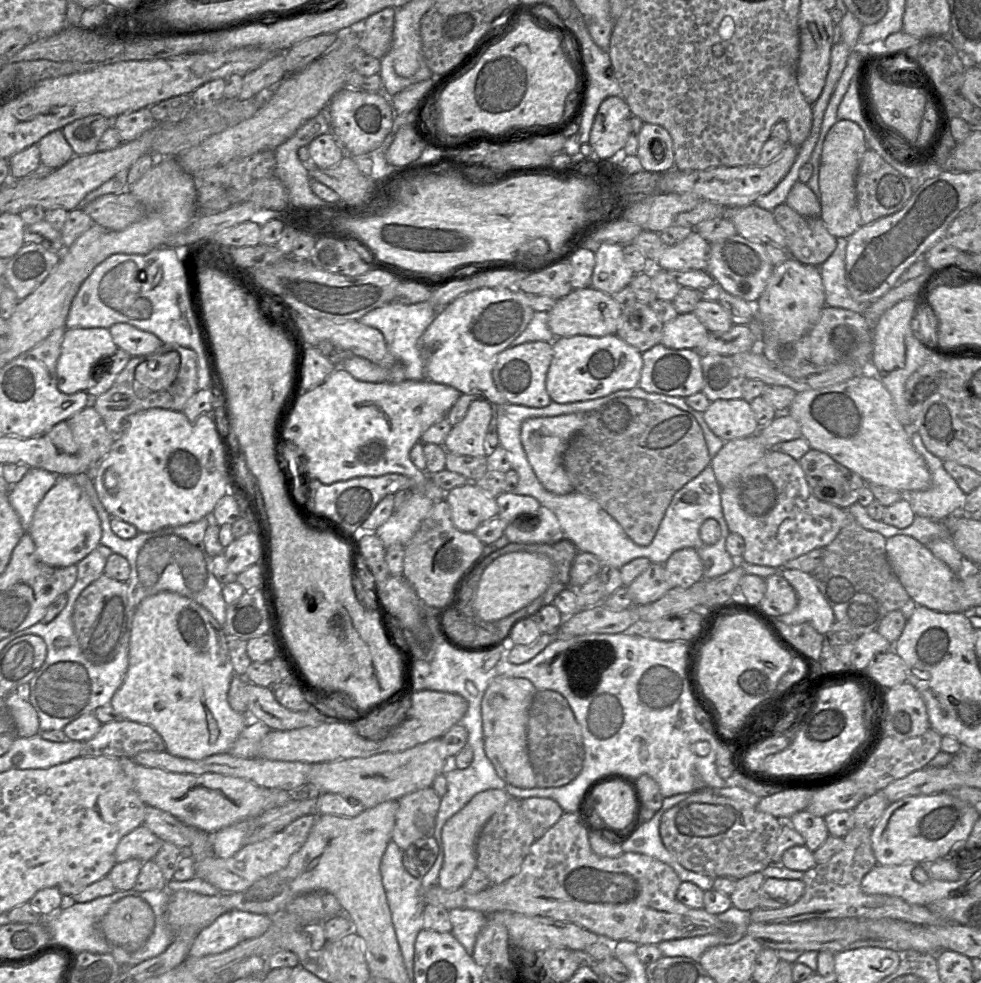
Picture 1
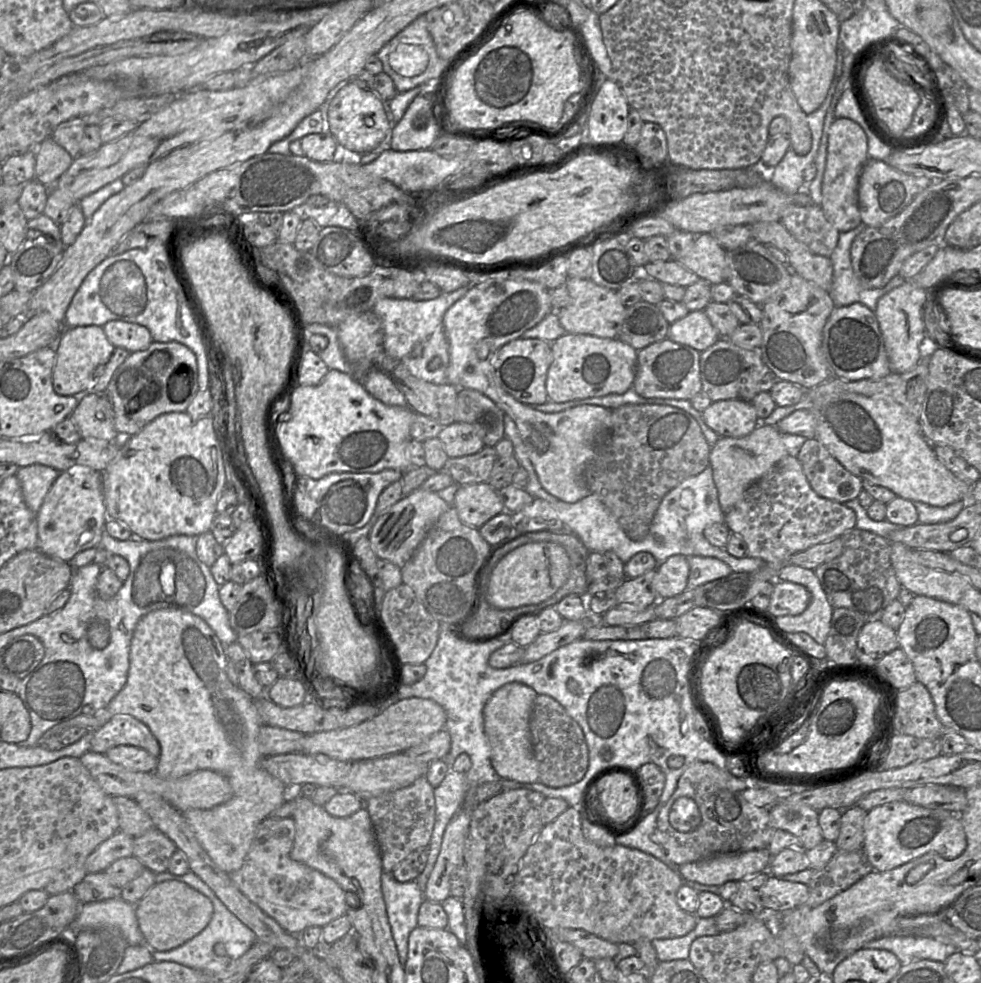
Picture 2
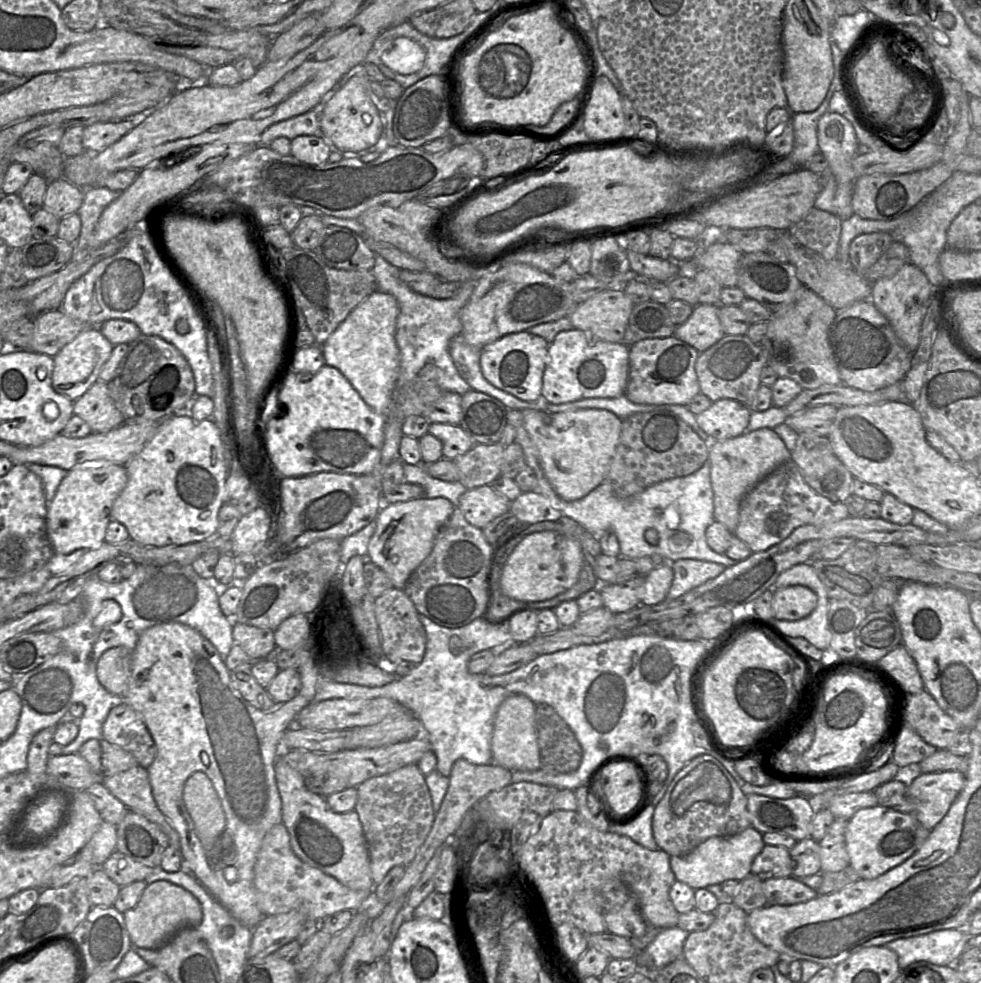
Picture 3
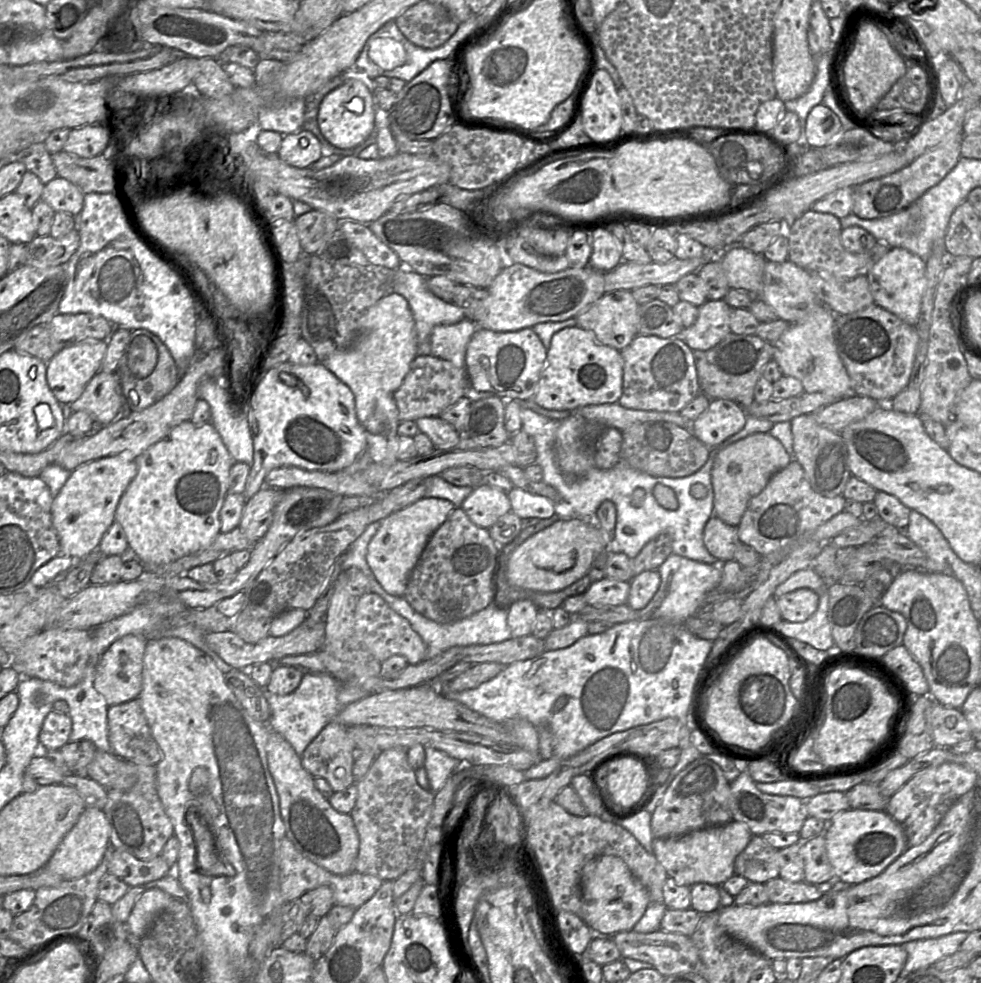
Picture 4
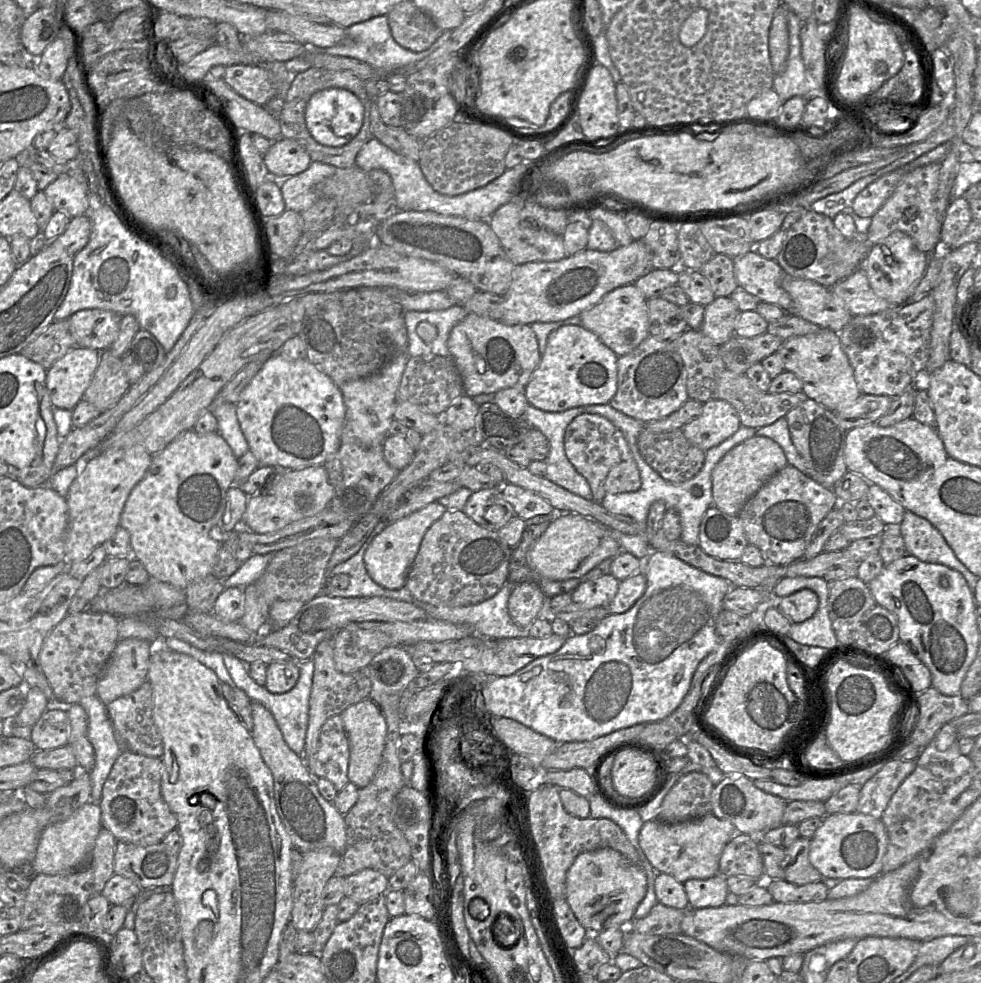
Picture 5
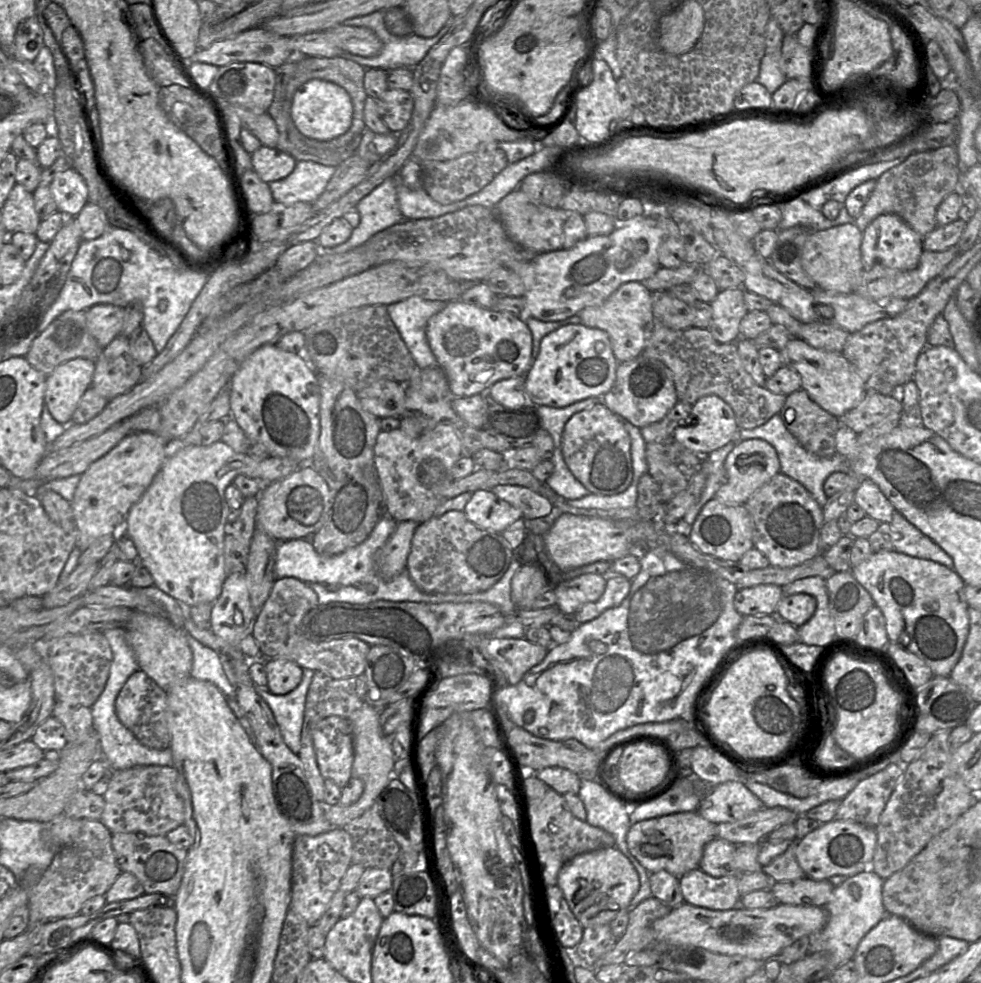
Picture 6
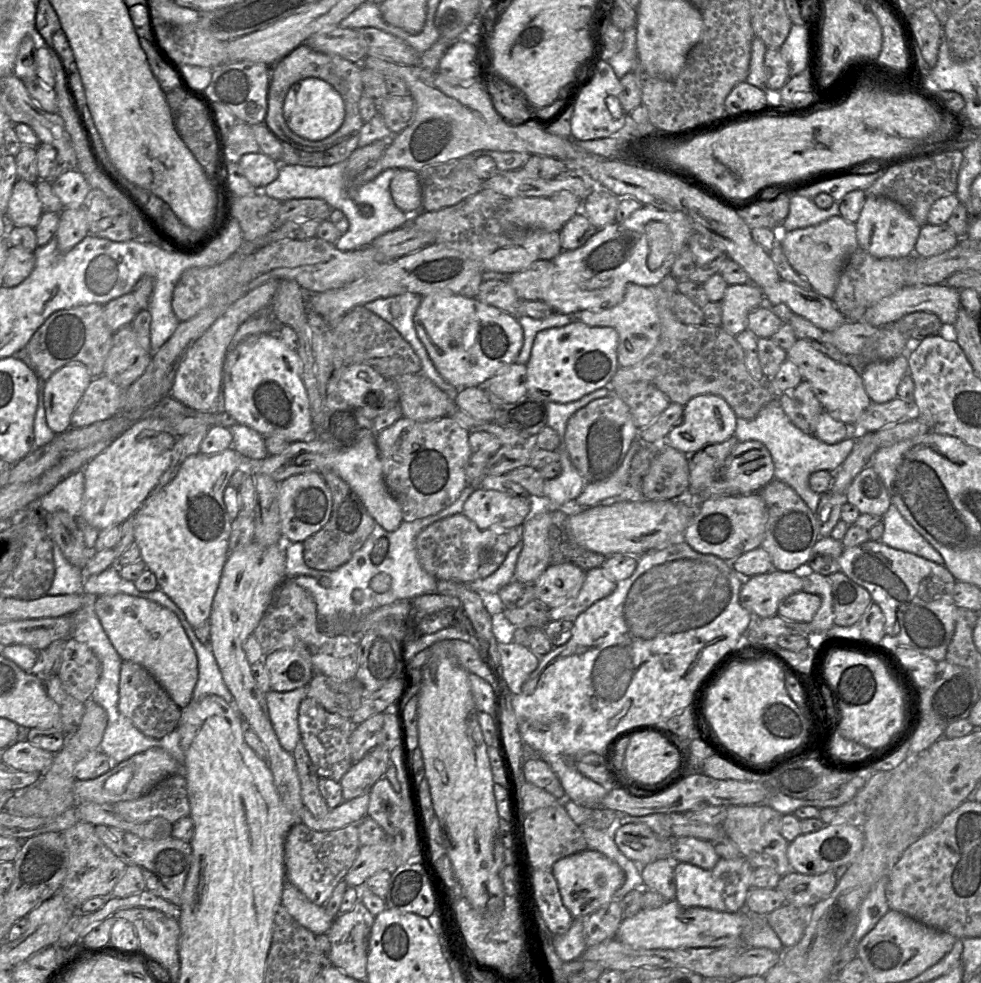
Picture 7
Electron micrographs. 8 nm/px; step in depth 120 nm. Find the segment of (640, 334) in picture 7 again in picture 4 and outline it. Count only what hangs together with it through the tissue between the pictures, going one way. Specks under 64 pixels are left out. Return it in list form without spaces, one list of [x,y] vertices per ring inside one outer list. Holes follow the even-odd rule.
[[[615,290],[605,293],[576,316],[577,326],[592,332],[599,342],[619,351],[626,348],[638,335],[639,304],[629,290]]]

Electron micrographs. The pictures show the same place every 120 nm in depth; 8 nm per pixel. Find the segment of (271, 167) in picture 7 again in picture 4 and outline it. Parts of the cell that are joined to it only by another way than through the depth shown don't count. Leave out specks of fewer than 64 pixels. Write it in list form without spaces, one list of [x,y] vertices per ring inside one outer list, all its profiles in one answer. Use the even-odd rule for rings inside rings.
[[[301,129],[283,135],[277,155],[291,166],[307,168],[322,157],[321,143],[313,133]]]

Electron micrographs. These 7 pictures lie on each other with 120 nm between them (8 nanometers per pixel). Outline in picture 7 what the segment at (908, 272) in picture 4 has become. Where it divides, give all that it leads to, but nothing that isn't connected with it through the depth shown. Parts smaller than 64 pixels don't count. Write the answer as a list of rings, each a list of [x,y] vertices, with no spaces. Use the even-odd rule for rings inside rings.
[[[868,193],[855,227],[859,248],[879,259],[911,256],[921,228],[911,214],[896,201]]]

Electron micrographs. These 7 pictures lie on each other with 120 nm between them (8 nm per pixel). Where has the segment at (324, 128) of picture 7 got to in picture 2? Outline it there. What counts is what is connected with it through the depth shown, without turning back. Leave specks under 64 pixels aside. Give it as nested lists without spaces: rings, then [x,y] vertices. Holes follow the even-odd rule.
[[[352,80],[340,84],[343,87],[333,98],[327,111],[331,136],[346,150],[357,153],[372,151],[384,139],[389,128],[382,100],[374,92],[362,90]]]

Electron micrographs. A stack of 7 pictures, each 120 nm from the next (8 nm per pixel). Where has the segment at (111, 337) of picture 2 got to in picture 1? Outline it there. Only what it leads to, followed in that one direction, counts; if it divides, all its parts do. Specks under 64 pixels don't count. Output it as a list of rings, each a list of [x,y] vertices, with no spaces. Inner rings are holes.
[[[116,323],[109,328],[109,331],[117,347],[131,357],[152,354],[163,345],[153,333],[140,330],[127,323]]]

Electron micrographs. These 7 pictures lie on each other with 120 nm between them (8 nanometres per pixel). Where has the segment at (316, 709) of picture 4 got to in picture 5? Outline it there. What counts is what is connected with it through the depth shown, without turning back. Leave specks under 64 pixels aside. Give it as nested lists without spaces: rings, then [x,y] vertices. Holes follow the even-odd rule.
[[[223,654],[224,664],[235,685],[243,690],[252,701],[261,703],[273,715],[287,745],[298,755],[303,756],[305,738],[309,721],[309,699],[312,689],[314,662],[312,659],[299,662],[300,677],[297,684],[290,691],[273,694],[265,686],[257,684],[248,673],[248,665],[237,657]]]

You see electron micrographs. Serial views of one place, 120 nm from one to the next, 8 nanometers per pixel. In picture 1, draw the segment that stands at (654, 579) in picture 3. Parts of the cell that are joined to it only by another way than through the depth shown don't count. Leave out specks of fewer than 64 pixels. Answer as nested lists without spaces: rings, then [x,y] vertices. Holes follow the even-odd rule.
[[[685,548],[673,553],[665,563],[672,588],[689,588],[702,580],[703,565],[698,551]]]

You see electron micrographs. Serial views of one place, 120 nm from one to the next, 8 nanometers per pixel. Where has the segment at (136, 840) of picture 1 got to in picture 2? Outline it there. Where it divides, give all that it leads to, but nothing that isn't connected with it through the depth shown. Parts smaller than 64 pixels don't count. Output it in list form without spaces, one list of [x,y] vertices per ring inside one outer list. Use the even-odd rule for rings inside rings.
[[[121,831],[116,832],[99,844],[87,857],[85,868],[87,873],[106,870],[114,861],[133,854],[134,837]]]

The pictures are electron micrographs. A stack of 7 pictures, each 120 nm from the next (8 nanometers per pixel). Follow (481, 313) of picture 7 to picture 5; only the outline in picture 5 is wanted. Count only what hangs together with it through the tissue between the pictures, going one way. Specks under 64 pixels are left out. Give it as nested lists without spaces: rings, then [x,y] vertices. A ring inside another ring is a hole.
[[[468,313],[451,330],[447,345],[463,381],[463,394],[470,397],[504,388],[525,388],[541,355],[530,325],[508,325],[500,320]]]

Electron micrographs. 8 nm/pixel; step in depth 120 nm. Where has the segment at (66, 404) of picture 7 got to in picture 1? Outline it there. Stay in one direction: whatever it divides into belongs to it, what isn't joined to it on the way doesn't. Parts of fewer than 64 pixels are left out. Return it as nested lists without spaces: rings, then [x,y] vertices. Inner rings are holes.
[[[108,328],[66,329],[61,345],[61,354],[56,363],[57,388],[64,394],[87,391],[92,386],[92,373],[100,364],[108,364],[118,347]]]

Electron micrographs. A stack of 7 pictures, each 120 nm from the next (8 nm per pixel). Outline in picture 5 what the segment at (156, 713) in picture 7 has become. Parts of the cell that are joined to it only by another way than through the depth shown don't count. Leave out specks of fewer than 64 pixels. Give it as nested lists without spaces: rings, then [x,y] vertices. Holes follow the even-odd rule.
[[[148,680],[134,692],[108,704],[107,711],[118,739],[126,748],[124,750],[153,758],[162,757],[164,745],[153,719],[153,691]]]

